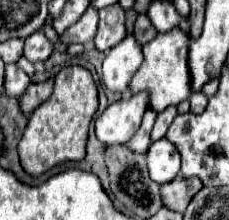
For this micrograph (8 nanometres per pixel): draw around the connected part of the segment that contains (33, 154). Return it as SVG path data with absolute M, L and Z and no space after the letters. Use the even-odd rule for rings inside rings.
M65 66L55 76L55 88L49 100L45 100L39 108L33 110L29 116L27 128L19 142L19 156L23 168L31 176L41 176L43 172L51 170L57 164L69 160L83 160L85 146L89 136L89 124L97 112L97 84L91 72L83 66Z

